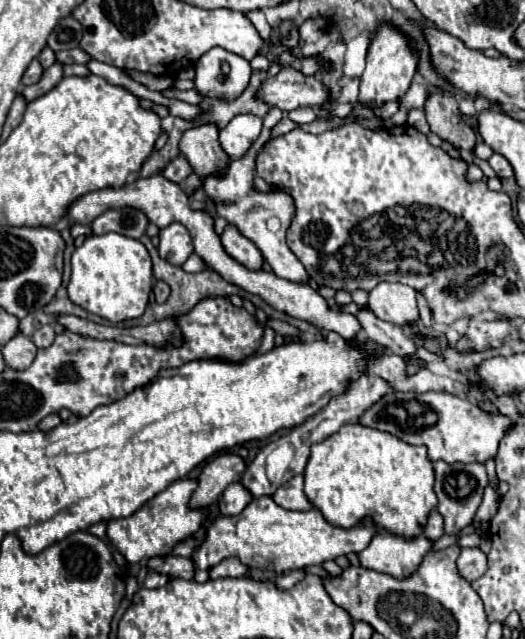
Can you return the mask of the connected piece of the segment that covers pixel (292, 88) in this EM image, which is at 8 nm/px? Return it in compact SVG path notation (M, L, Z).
M281 69L275 77L267 77L261 83L257 99L269 107L293 111L299 107L323 107L327 103L327 91L317 77L303 75L295 69Z

